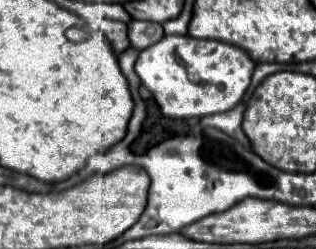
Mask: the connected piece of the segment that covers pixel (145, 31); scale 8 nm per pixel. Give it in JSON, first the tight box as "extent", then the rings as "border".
{"extent":[129,21,163,51],"border":[[[129,21],[129,41],[131,47],[137,51],[157,43],[163,39],[163,27],[161,23],[149,23],[149,21]]]}

